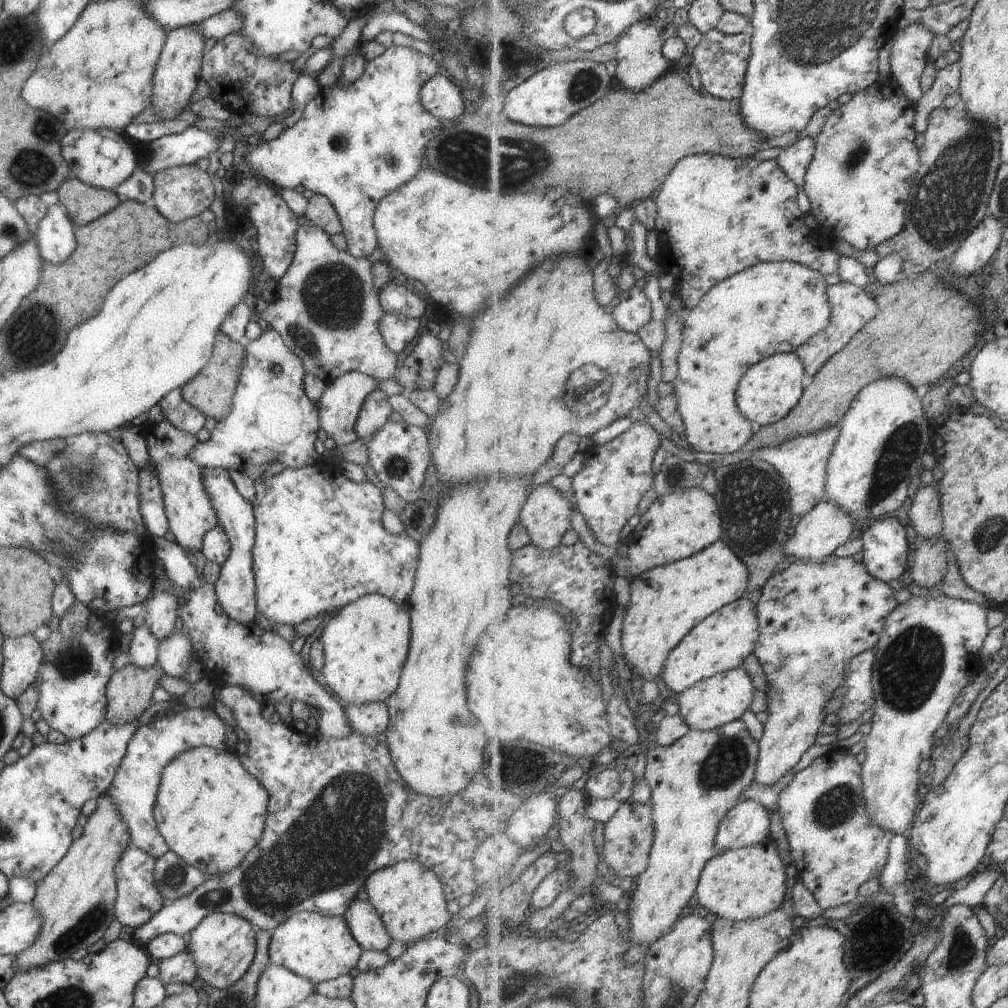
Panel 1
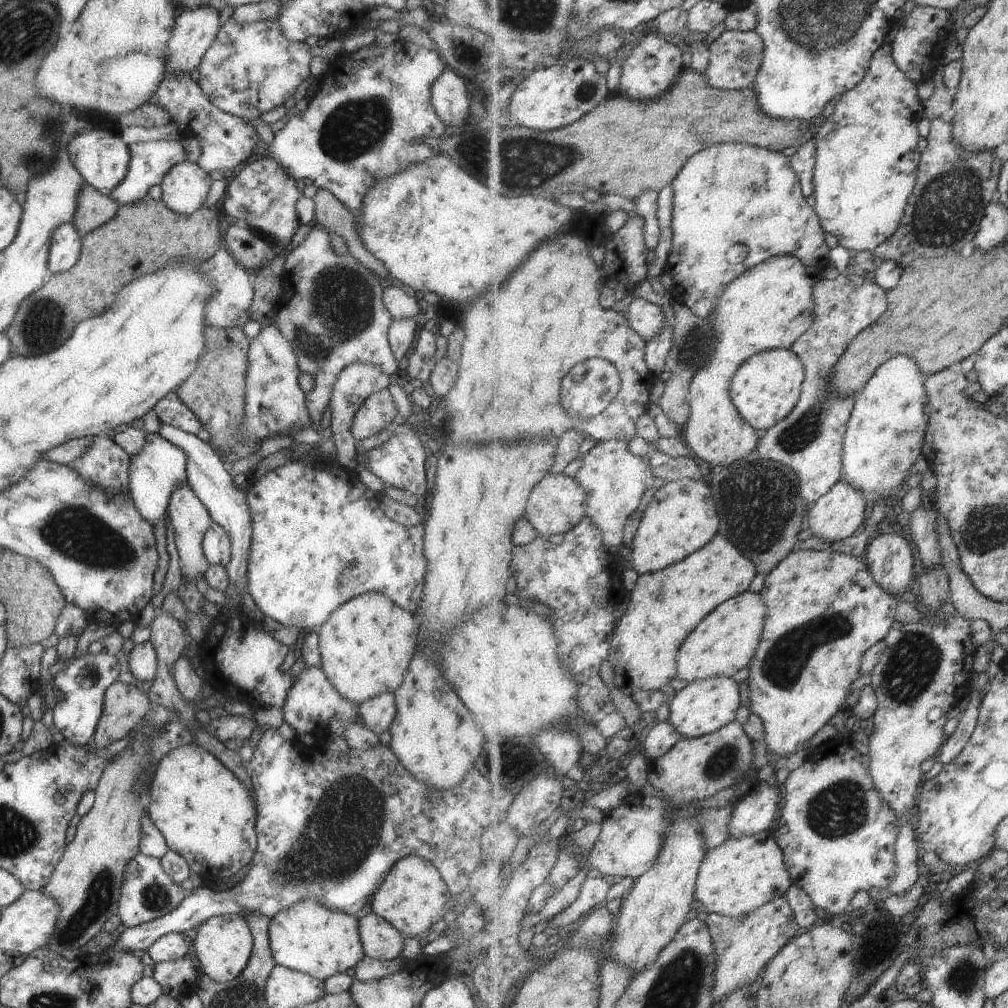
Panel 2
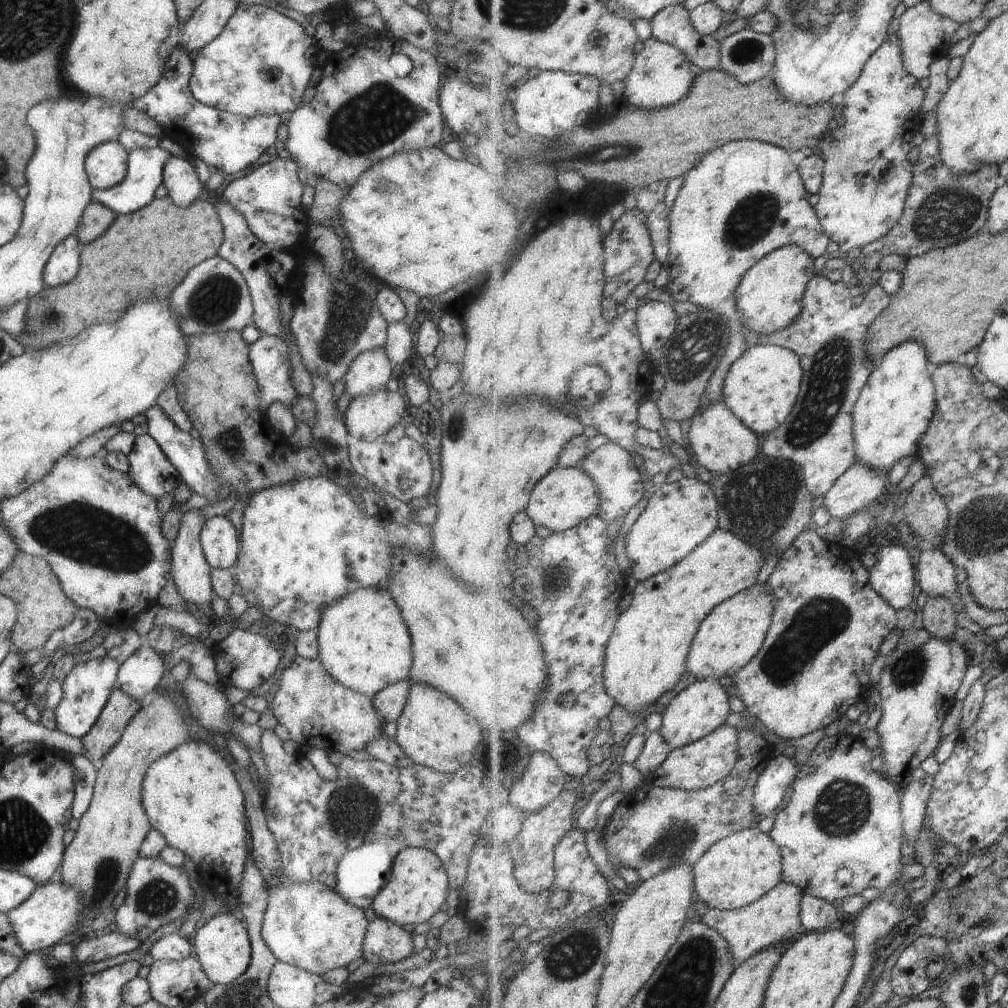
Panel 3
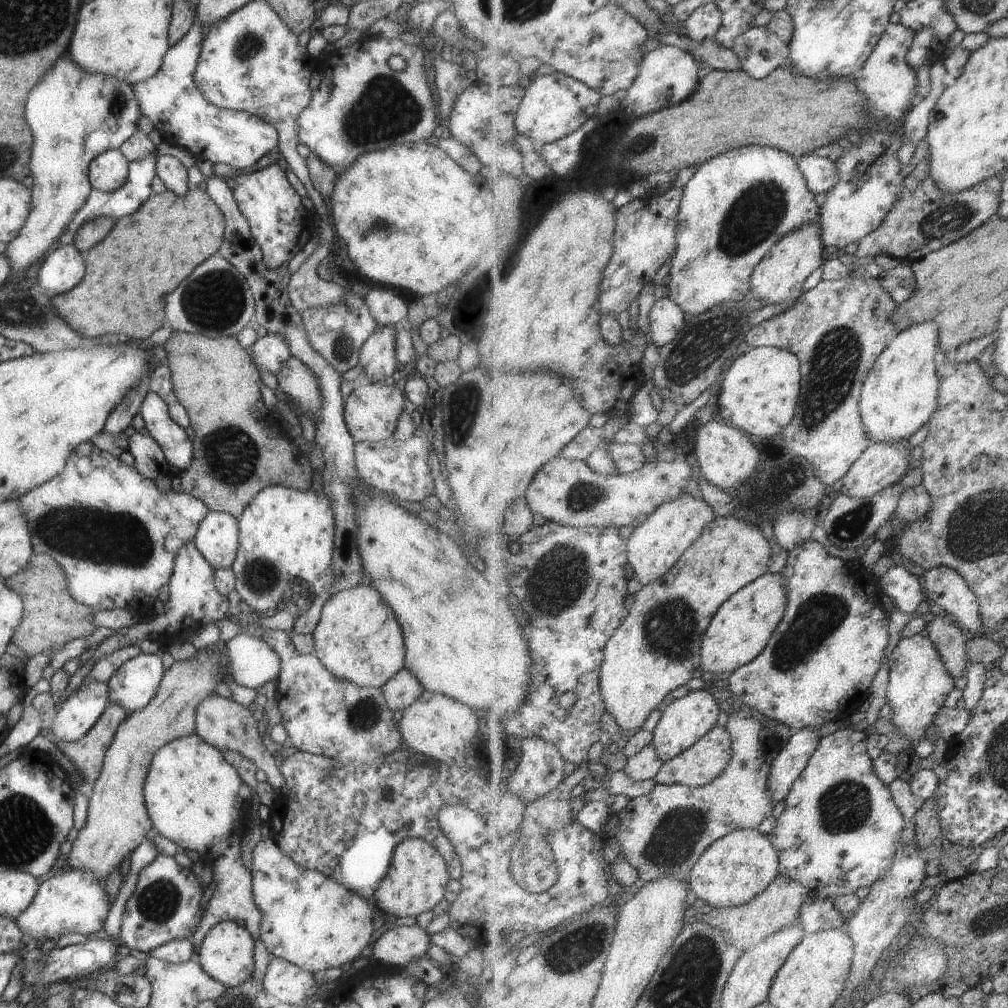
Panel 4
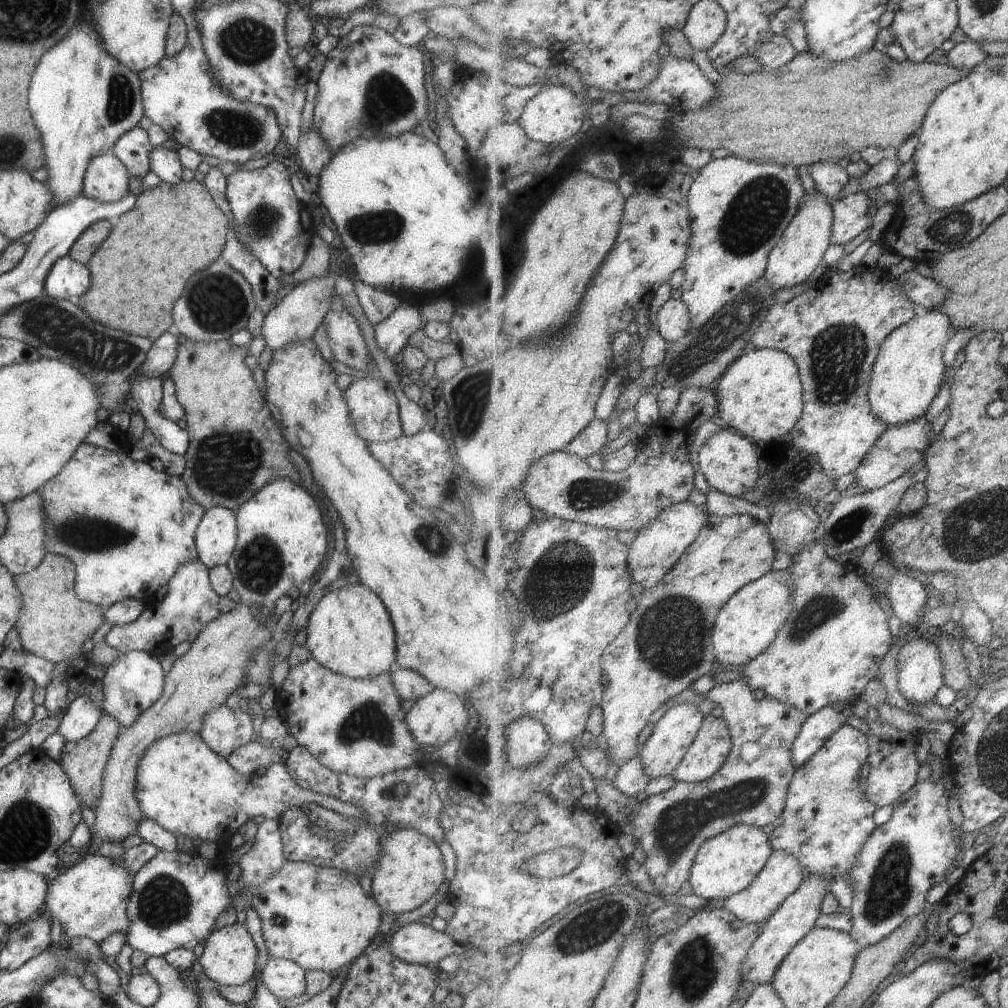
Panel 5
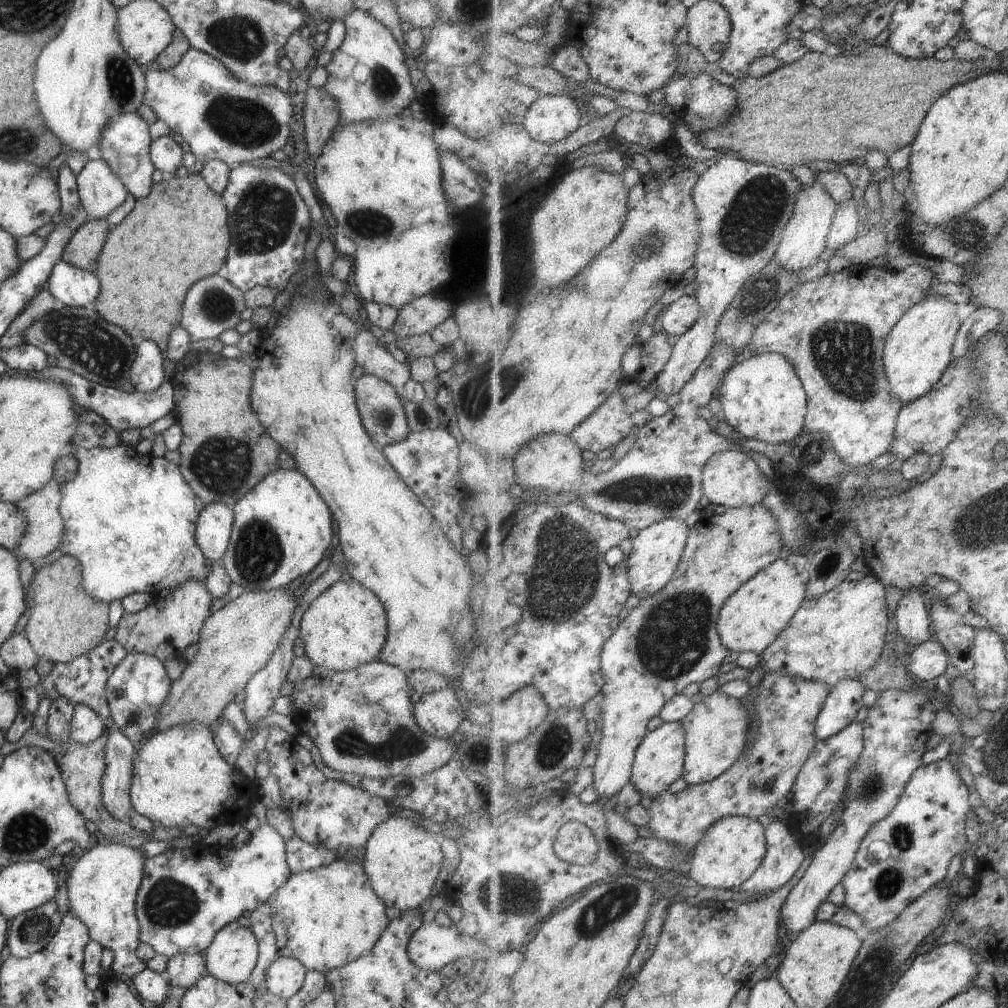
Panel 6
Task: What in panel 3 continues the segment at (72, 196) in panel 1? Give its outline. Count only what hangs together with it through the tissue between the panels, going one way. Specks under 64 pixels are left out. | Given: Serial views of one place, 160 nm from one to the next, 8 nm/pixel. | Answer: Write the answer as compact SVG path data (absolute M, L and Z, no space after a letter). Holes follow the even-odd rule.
M89 200L73 234L81 245L87 244L105 232L116 216L117 214L113 210L109 210L103 204Z

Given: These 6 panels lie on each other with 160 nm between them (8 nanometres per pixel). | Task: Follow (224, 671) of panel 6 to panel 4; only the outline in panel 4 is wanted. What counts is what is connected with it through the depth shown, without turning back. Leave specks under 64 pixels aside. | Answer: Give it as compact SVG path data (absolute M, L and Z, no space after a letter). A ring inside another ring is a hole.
M213 644L209 646L209 650L198 650L197 654L195 654L195 658L191 658L191 660L183 660L183 662L173 662L167 670L164 670L161 681L158 683L157 691L155 695L147 704L145 704L144 708L141 710L137 710L132 714L126 716L126 718L118 725L116 729L116 733L112 739L111 745L106 749L104 753L104 758L102 759L102 769L101 773L94 781L94 783L90 786L90 793L88 798L87 804L87 813L86 813L86 820L85 825L83 828L79 830L78 837L72 842L72 849L69 851L67 864L69 864L70 868L78 869L78 870L89 870L89 872L93 872L93 876L97 876L97 880L105 880L105 877L111 872L111 870L115 870L121 860L126 857L130 856L131 852L145 840L145 838L152 832L152 825L149 820L148 814L146 812L144 802L142 799L142 789L144 787L144 781L146 775L148 773L148 767L150 766L150 761L154 756L154 753L162 746L167 744L168 742L177 739L178 737L184 737L188 735L192 735L194 733L194 717L195 717L195 708L197 704L205 698L205 696L209 696L211 692L213 692L213 688L215 688L215 684L221 681L221 674L219 671L223 671L223 648L224 646L220 644Z

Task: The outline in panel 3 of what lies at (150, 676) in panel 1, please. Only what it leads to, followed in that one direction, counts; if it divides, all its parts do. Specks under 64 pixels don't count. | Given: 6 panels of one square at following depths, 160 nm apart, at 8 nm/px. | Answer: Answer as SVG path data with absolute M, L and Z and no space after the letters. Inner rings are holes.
M113 688L89 732L80 740L83 744L83 757L89 761L99 760L119 741L125 726L138 709L139 700L125 694L120 689Z

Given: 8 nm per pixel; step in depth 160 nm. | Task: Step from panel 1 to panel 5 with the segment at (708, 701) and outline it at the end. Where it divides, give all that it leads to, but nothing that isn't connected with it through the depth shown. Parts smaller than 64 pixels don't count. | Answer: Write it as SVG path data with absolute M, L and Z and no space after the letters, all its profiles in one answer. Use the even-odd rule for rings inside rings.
M686 702L676 704L669 708L665 715L655 723L653 735L645 742L643 752L639 752L641 762L645 766L645 772L649 774L652 780L673 775L673 772L676 772L685 756L688 755L689 748L692 747L693 742L700 735L705 722L705 716L697 707Z

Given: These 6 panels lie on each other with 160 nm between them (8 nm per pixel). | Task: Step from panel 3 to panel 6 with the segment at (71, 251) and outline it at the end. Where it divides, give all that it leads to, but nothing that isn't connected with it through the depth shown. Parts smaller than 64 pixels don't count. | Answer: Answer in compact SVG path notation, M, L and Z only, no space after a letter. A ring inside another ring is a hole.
M60 260L53 266L45 287L57 303L73 307L85 307L99 294L94 273Z

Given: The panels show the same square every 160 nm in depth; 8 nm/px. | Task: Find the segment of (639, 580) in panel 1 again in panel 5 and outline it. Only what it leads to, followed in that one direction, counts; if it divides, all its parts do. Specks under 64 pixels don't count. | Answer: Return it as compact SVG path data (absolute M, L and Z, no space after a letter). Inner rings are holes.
M752 513L719 517L709 515L709 522L701 528L701 534L692 547L681 556L680 563L669 572L664 583L653 590L645 590L637 598L637 606L632 618L616 640L604 654L603 666L606 688L602 702L604 713L604 735L606 737L609 762L619 768L639 755L641 732L647 727L651 716L667 704L671 698L679 696L703 678L713 676L718 671L713 654L712 631L716 621L729 600L745 586L760 580L773 570L777 554L769 532L768 524Z

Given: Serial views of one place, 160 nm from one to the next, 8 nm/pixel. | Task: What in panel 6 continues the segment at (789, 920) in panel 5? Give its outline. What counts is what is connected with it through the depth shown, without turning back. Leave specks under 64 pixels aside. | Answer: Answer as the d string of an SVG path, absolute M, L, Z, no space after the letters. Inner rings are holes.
M889 690L878 694L874 705L868 709L867 717L861 723L864 726L864 755L849 776L841 820L826 843L816 850L812 863L791 890L788 901L780 911L788 932L797 932L799 936L817 922L817 911L829 898L833 888L842 884L848 876L869 830L885 820L904 796L905 788L923 765L926 742L932 735L931 724L937 708L931 702L933 700L929 700L929 694L923 690Z

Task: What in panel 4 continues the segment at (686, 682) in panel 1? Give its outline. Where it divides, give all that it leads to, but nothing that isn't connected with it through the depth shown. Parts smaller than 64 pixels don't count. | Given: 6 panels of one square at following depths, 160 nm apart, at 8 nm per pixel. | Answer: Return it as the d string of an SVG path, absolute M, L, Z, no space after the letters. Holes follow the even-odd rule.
M781 573L764 575L756 582L743 588L734 595L713 616L708 632L705 632L701 648L701 673L719 676L724 672L730 674L756 660L769 645L773 632L780 627L788 608L788 590Z

